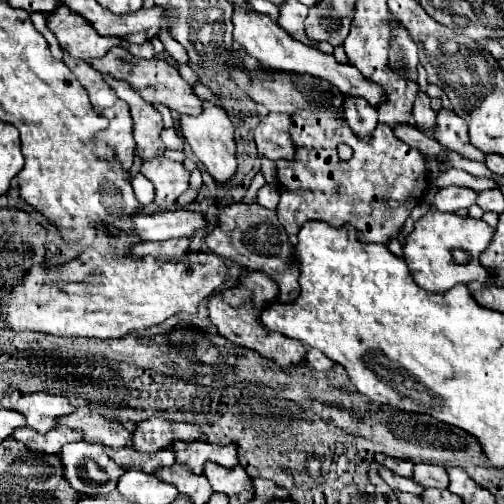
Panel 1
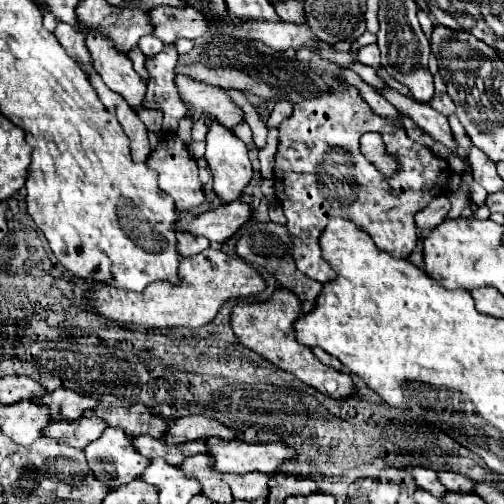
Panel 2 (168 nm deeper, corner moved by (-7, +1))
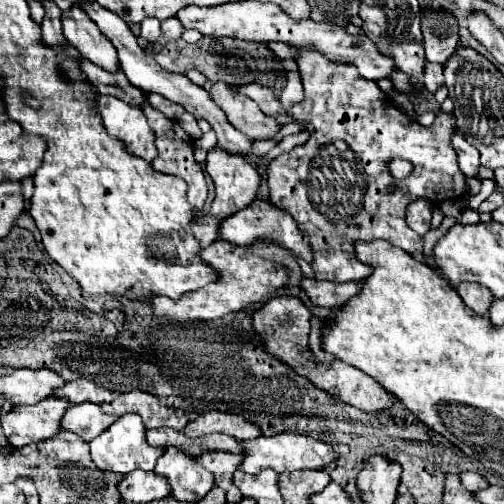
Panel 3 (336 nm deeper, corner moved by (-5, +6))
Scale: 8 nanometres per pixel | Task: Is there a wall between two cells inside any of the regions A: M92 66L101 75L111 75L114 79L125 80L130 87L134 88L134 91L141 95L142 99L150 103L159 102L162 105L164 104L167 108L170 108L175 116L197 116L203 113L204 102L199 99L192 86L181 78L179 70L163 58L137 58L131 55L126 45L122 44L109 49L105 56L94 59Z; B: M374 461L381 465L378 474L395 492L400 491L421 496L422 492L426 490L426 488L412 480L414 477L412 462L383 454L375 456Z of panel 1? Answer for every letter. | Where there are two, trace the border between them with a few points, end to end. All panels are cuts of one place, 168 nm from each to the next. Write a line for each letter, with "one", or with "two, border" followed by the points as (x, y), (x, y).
A: one
B: two, border (381, 467), (386, 467), (411, 479)

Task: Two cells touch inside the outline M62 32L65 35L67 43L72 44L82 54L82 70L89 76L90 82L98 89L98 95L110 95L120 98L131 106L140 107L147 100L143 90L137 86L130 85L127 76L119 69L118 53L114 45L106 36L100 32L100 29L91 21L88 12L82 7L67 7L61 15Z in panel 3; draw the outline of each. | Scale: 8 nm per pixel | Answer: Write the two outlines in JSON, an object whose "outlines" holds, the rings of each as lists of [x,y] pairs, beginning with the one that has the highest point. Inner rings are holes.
{"outlines":[[[[67,7],[61,15],[62,32],[67,43],[72,44],[82,54],[83,59],[107,72],[119,71],[118,53],[114,45],[91,21],[82,7]]],[[[86,59],[81,61],[81,67],[89,76],[90,82],[98,89],[98,95],[115,96],[131,106],[137,107],[147,100],[143,90],[130,85],[123,71],[107,72]]]]}

